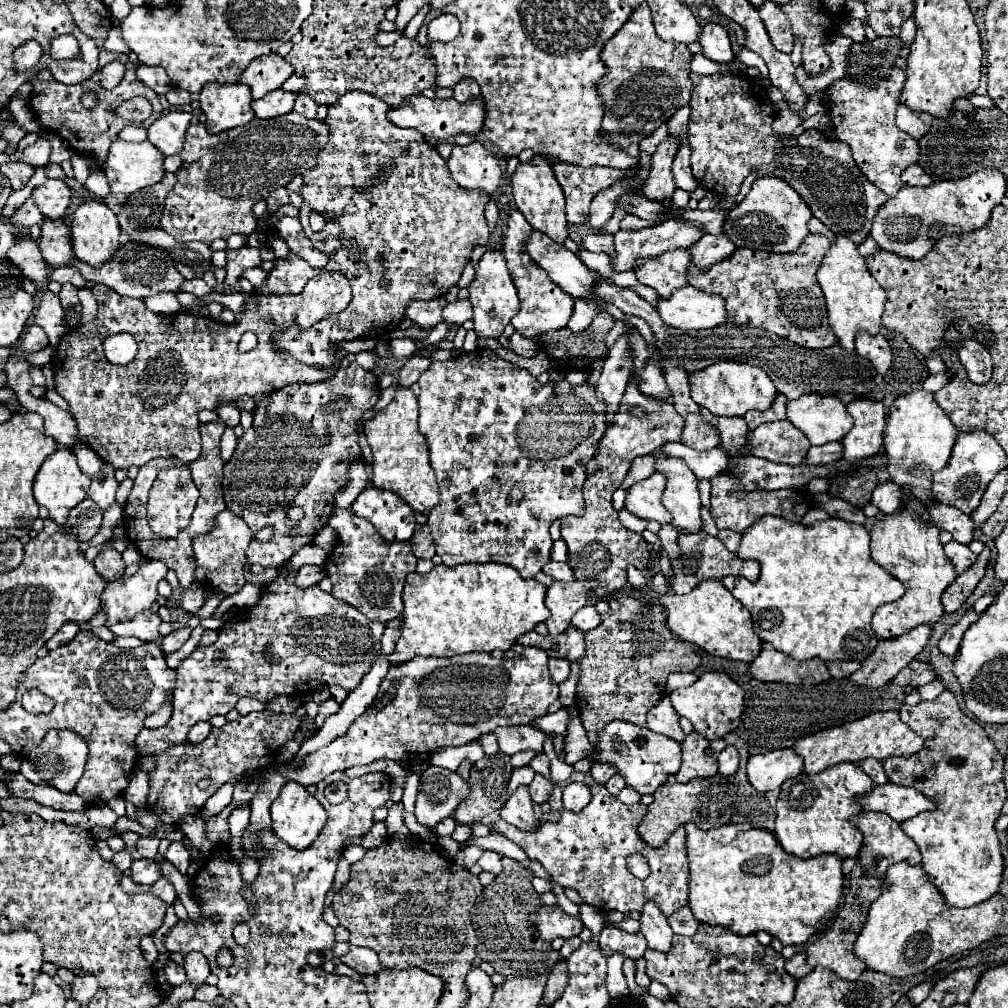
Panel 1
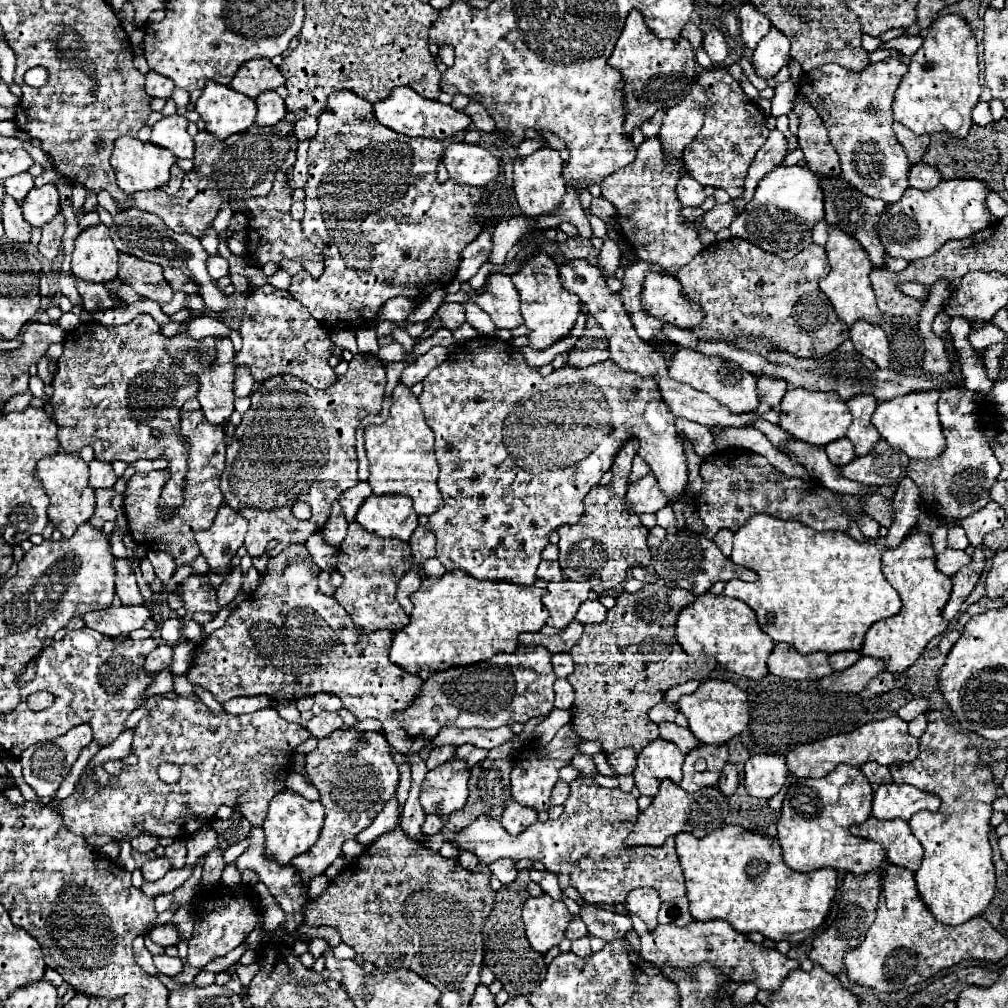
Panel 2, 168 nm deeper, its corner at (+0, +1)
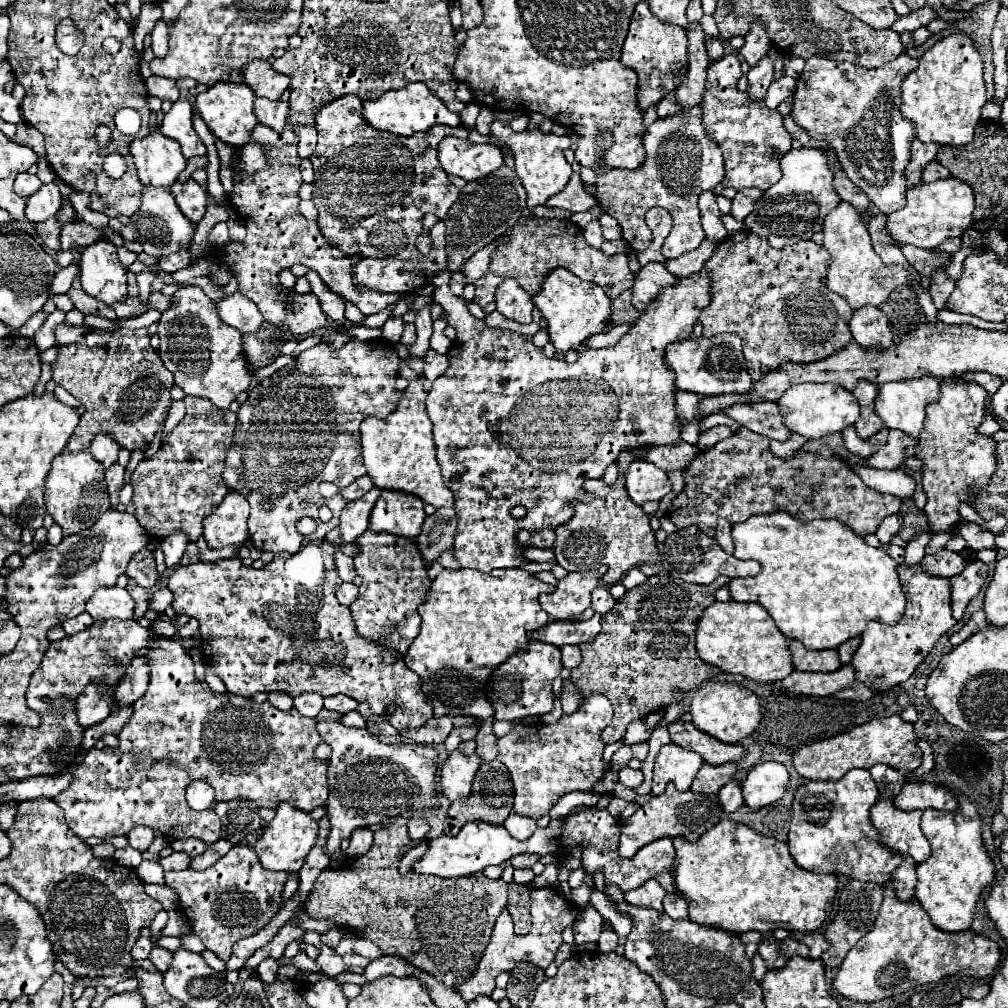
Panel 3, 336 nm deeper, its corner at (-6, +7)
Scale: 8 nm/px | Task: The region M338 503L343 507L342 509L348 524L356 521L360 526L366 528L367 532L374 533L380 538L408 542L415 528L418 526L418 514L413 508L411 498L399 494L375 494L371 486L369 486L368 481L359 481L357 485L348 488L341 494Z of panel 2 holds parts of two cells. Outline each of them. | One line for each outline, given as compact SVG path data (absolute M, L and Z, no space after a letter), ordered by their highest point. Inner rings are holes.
M368 481L357 483L357 485L348 488L338 499L338 503L343 507L345 518L347 523L352 524L352 521L356 521L357 512L362 504L367 501L369 496L372 496L373 489L369 486Z
M372 494L357 512L356 522L380 538L408 542L418 526L411 498L399 494Z

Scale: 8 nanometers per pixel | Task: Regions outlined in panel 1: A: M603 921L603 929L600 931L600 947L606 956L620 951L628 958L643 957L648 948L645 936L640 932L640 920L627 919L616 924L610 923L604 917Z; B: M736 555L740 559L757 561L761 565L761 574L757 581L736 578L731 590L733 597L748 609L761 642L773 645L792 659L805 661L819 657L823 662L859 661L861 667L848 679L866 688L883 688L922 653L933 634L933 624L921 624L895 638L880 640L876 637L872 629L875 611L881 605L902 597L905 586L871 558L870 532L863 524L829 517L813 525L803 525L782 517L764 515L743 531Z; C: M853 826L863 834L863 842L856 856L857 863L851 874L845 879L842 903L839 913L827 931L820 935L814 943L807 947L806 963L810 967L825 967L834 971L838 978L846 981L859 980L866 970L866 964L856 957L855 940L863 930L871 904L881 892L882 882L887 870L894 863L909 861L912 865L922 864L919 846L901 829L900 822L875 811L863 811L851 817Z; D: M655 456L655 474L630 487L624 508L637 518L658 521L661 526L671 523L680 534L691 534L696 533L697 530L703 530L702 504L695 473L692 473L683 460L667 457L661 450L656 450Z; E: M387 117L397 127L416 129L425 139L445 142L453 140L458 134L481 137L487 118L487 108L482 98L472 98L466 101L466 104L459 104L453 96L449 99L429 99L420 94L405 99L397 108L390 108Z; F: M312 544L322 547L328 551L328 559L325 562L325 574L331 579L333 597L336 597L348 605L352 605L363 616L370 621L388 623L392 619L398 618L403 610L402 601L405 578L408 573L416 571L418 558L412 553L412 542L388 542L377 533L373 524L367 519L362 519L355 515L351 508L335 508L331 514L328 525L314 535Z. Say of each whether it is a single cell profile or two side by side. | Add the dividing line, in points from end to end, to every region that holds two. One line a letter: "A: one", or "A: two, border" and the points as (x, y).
A: two, border (603, 926), (610, 925), (632, 933), (639, 932)
B: two, border (879, 639), (870, 655), (861, 662)
C: two, border (857, 862), (865, 875), (877, 878), (881, 882)
D: two, border (656, 472), (660, 472), (666, 478), (661, 501), (670, 515), (670, 522)
E: one
F: two, border (328, 525), (335, 531), (335, 541), (329, 551)

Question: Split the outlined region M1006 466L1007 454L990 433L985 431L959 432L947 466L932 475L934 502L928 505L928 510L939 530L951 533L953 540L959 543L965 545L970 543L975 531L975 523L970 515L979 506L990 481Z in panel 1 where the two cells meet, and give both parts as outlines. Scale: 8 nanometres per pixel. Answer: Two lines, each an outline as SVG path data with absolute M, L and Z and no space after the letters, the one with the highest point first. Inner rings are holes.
M985 431L959 432L947 466L932 475L934 500L940 504L956 507L965 515L971 515L979 506L990 481L1006 466L1007 454L990 433Z
M938 501L928 505L929 514L939 530L951 533L953 540L967 545L973 539L975 523L970 515L965 515L956 507L940 504Z

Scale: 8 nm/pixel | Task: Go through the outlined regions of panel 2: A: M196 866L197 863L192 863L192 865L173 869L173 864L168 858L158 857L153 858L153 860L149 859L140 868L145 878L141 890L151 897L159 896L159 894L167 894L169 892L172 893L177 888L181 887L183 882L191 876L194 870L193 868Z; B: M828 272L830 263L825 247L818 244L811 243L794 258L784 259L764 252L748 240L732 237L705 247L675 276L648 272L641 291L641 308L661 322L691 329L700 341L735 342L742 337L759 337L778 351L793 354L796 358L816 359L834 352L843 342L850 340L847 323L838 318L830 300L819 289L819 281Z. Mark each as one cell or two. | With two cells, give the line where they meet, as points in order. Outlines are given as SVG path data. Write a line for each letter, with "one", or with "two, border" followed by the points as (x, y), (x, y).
A: two, border (172, 869), (169, 869), (155, 881), (145, 881)
B: two, border (674, 276), (681, 292), (689, 300), (696, 302), (703, 313), (702, 320), (691, 329)

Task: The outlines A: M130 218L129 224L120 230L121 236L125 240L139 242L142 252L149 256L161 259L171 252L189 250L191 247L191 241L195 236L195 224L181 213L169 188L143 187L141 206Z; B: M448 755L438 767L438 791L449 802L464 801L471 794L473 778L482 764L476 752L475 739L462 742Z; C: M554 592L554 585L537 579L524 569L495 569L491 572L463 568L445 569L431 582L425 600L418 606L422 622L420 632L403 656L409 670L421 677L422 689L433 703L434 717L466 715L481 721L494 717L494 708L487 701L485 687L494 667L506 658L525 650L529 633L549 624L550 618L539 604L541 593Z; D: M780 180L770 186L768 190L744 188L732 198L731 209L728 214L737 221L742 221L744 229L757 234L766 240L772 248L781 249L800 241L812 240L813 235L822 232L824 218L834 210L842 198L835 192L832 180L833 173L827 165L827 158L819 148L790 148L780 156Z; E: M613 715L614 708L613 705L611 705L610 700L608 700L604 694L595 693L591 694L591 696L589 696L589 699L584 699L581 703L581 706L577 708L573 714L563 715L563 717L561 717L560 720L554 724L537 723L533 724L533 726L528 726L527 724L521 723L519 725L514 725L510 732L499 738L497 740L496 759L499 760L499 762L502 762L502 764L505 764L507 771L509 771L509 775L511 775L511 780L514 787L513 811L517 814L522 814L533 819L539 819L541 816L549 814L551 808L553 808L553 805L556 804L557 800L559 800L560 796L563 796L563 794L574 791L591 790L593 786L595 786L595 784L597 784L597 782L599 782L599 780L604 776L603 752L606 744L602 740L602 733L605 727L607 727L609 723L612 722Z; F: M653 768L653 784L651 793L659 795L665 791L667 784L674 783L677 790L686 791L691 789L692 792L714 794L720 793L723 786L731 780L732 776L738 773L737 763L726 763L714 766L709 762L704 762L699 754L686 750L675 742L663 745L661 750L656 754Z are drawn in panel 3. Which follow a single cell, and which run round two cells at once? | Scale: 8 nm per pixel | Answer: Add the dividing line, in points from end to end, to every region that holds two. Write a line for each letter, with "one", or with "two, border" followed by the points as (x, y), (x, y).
A: one
B: one
C: one
D: two, border (762, 191), (754, 202), (752, 209), (742, 221)
E: one
F: two, border (703, 760), (692, 779), (690, 788)

